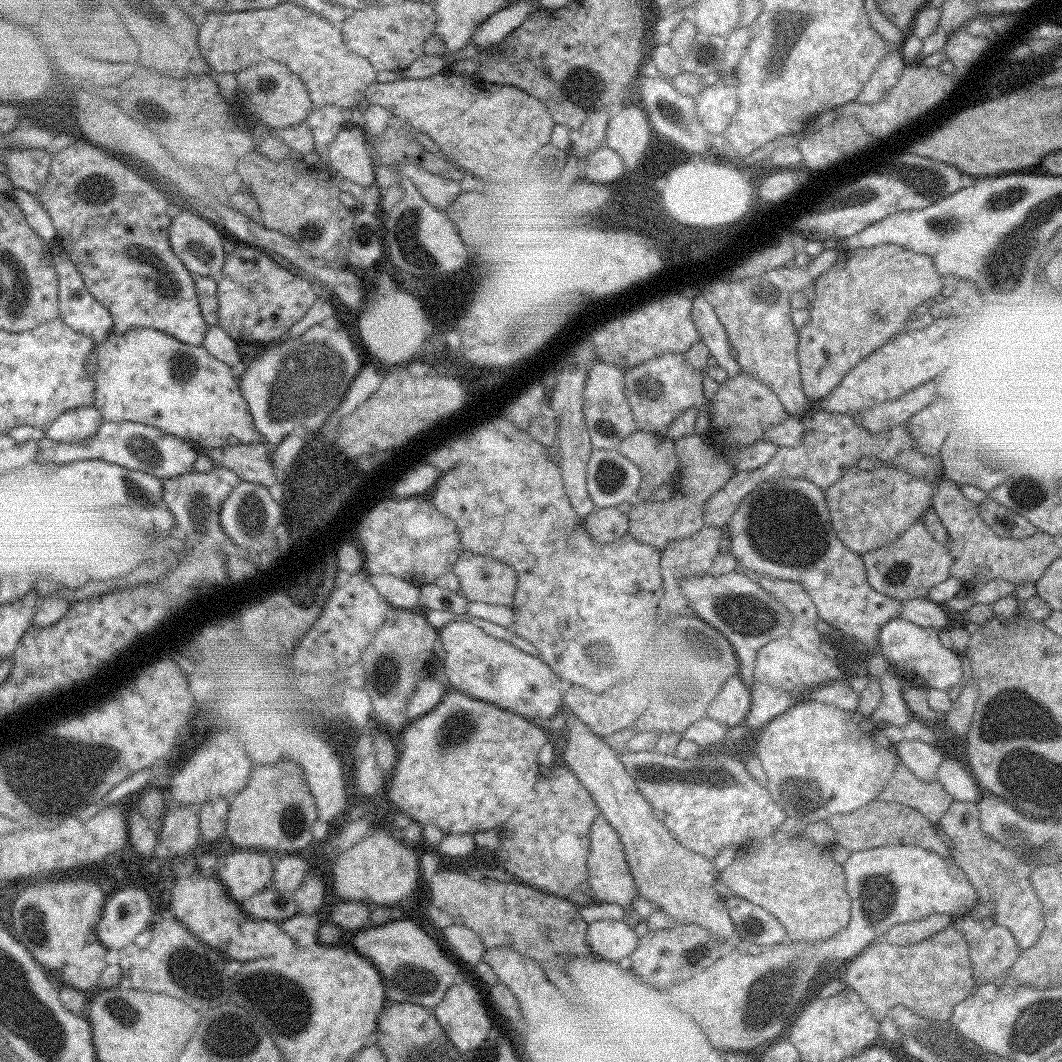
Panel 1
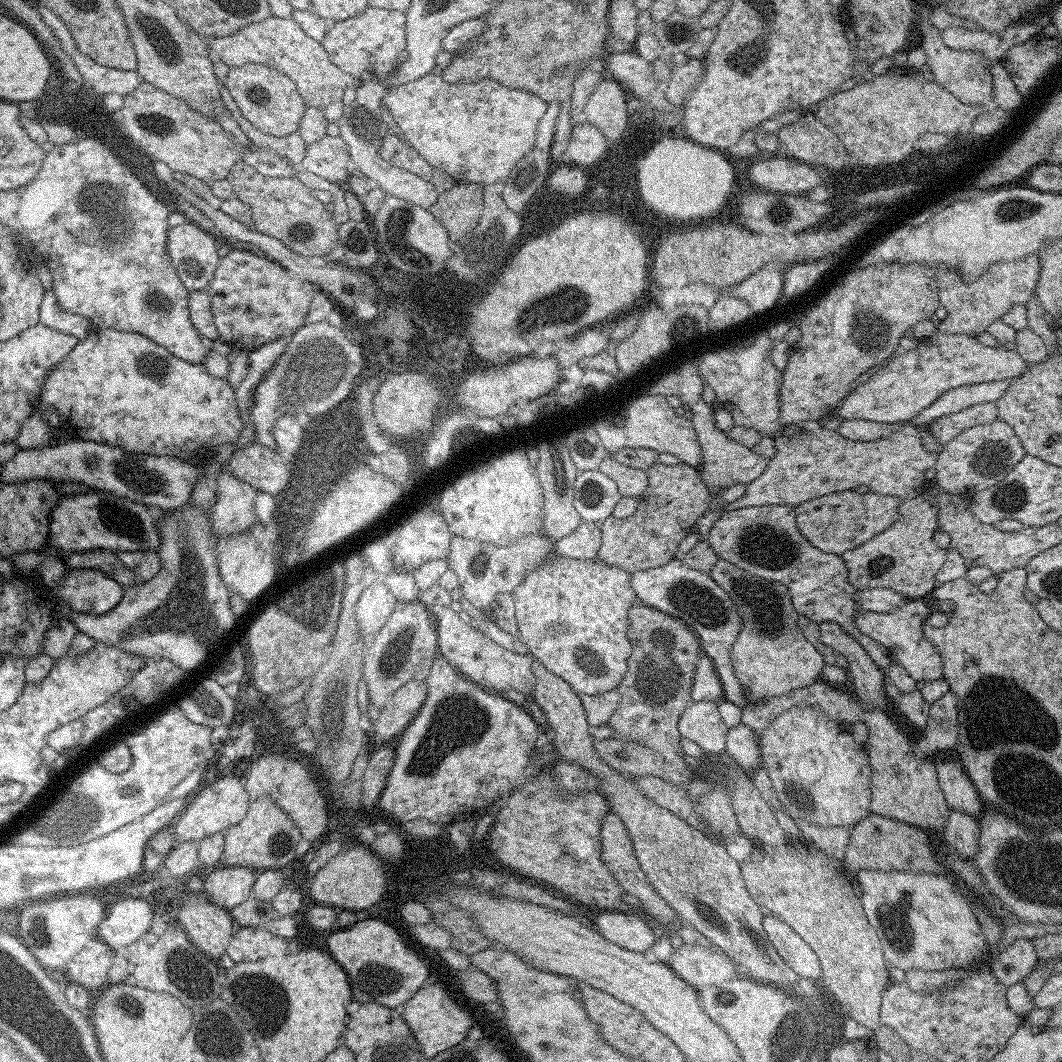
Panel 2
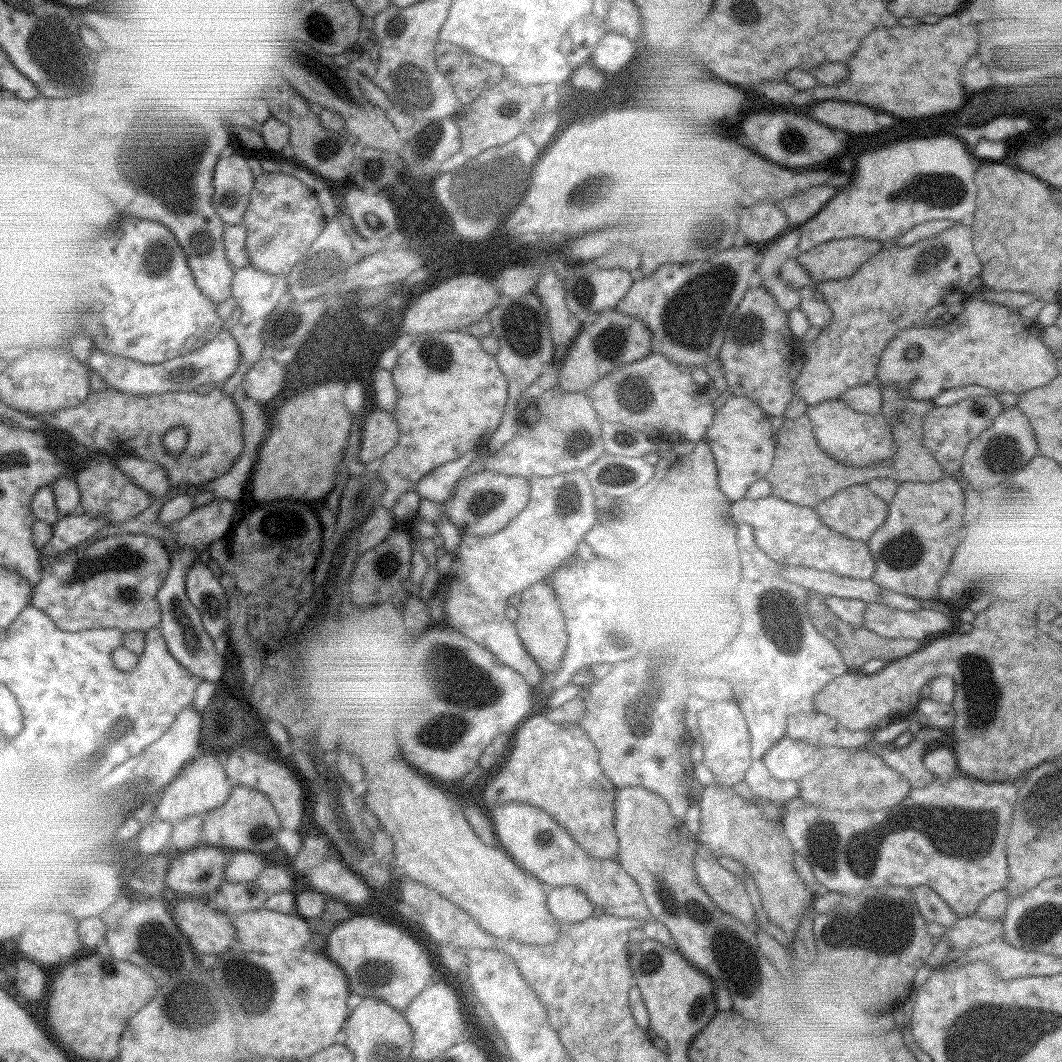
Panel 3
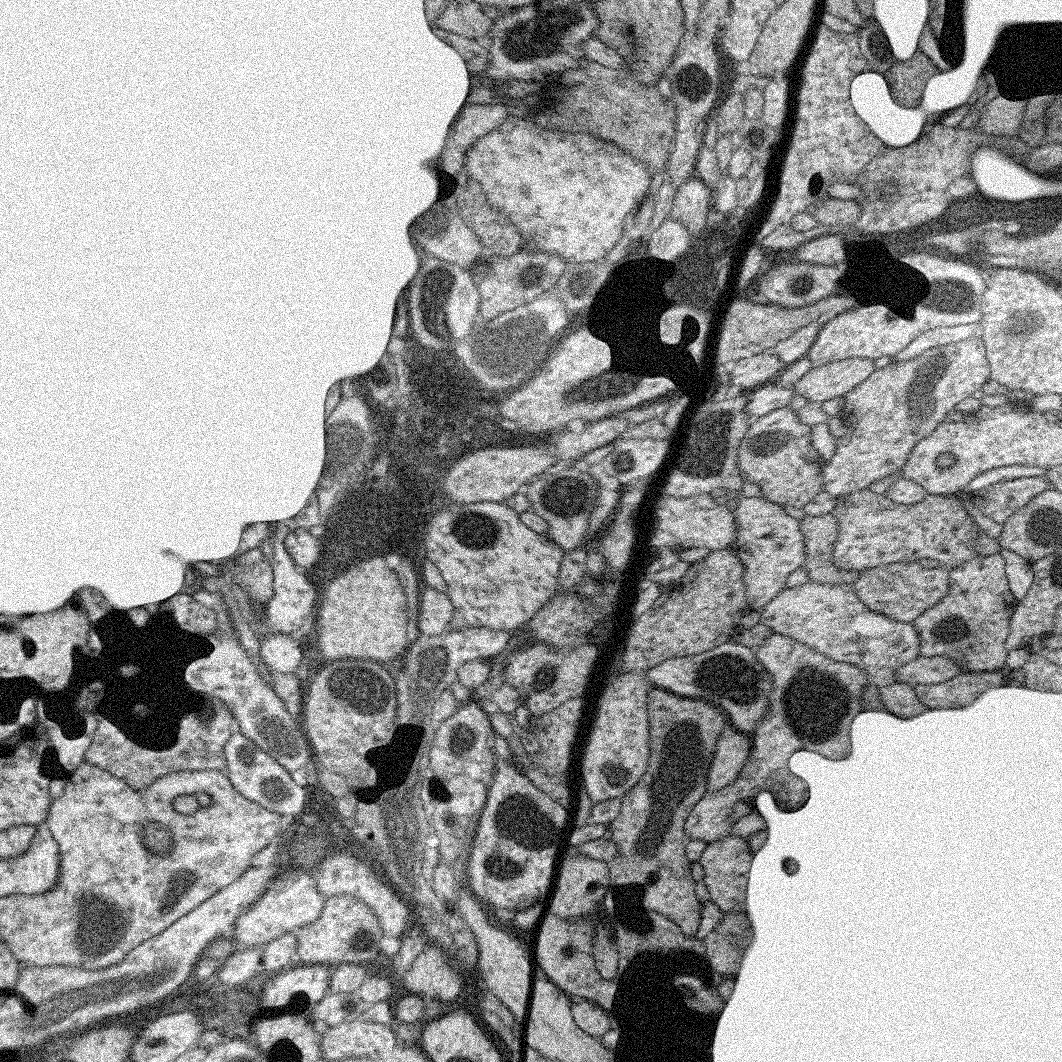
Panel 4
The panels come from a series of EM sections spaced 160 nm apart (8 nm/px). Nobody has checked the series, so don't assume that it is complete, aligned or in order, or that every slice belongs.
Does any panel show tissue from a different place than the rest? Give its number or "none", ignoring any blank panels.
none

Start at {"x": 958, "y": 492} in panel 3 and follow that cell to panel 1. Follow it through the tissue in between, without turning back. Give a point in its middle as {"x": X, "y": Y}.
{"x": 916, "y": 562}

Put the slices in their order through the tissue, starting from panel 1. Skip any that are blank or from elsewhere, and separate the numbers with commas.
1, 2, 4, 3

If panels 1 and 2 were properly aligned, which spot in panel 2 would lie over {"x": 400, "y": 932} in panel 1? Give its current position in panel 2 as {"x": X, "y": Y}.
{"x": 377, "y": 928}

